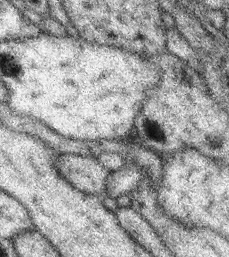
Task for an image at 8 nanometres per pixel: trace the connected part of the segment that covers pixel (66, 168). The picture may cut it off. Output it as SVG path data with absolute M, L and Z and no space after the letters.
M58 154L55 166L59 176L63 176L73 188L90 194L101 194L105 191L105 181L111 171L96 158L69 154Z

